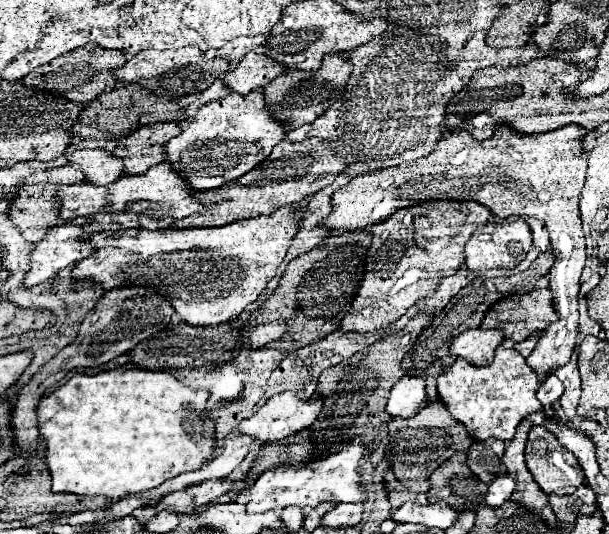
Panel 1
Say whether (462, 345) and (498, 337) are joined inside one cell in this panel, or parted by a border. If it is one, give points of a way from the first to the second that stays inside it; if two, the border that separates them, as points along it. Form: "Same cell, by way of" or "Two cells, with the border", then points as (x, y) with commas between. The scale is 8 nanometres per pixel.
Same cell, by way of (479, 340)

